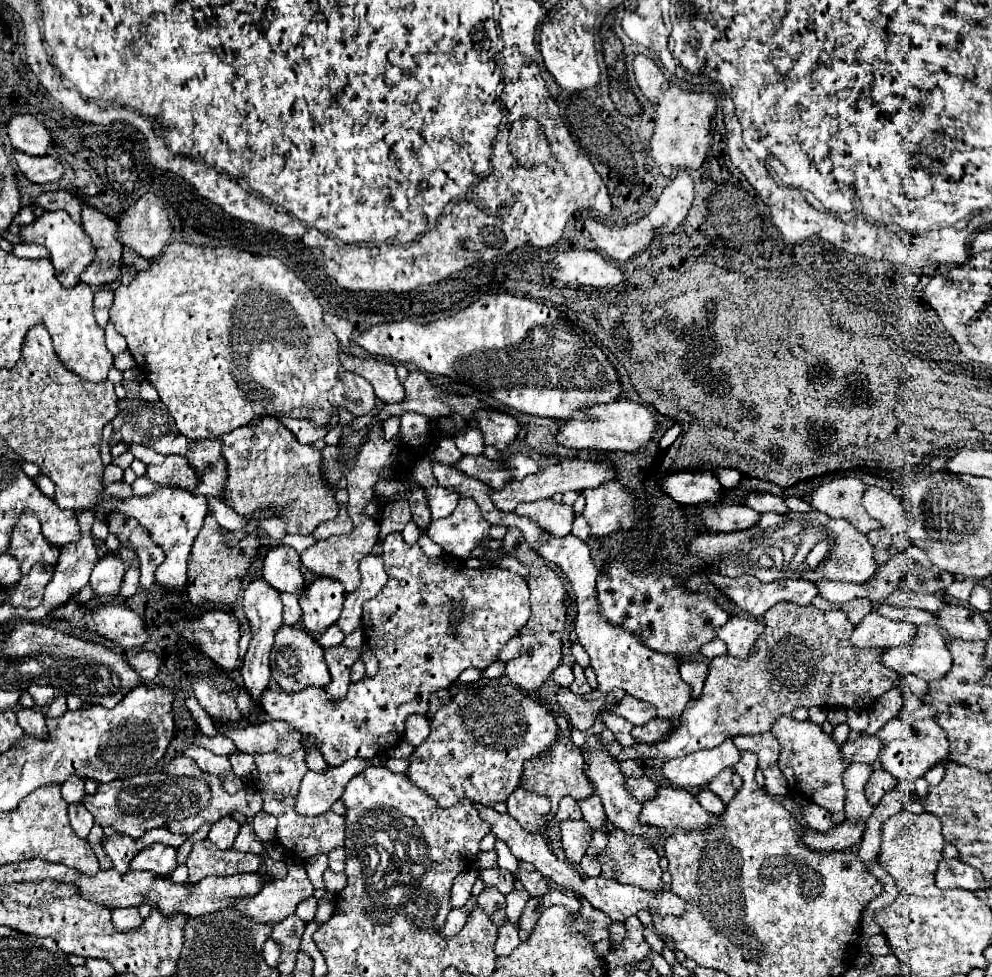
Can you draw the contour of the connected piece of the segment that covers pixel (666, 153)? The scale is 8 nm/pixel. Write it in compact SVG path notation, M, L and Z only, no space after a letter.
M633 53L633 70L635 70L635 80L641 88L641 94L653 104L655 108L655 132L649 140L649 150L659 166L663 176L673 176L681 168L697 170L707 154L707 148L711 146L711 118L715 116L717 100L709 92L687 92L681 90L675 84L669 84L663 70L657 66L653 58L647 54Z

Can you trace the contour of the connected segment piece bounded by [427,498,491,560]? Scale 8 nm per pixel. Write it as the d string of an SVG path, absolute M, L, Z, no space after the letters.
M461 498L451 516L431 522L427 536L447 554L467 560L471 550L489 538L491 524L483 520L479 506L471 498Z

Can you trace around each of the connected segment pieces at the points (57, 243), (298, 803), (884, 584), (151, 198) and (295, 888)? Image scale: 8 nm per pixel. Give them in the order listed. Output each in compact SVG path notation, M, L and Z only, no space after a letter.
M45 212L35 222L25 226L21 230L21 236L27 244L41 244L41 246L49 248L51 262L55 266L55 276L65 288L71 288L79 282L81 272L91 264L91 260L95 256L95 246L91 244L91 238L87 238L83 228L79 224L75 224L67 212Z
M351 758L337 768L329 768L325 774L307 772L301 780L301 788L295 798L295 812L299 812L301 816L319 816L327 812L331 804L335 804L341 798L347 782L371 764L385 764L385 758L381 760L379 758L371 758L371 760Z
M911 546L905 552L895 552L895 556L891 556L891 560L887 560L887 564L881 564L875 572L875 576L863 584L845 584L845 582L829 582L829 580L817 580L817 588L819 588L819 596L829 600L829 602L847 602L853 598L869 598L871 604L883 604L885 598L901 588L901 590L911 590L911 592L921 592L921 594L937 594L941 592L945 586L949 586L953 582L951 573L945 570L935 570L935 565L929 562L923 550Z
M143 194L129 210L119 214L117 226L117 240L147 260L163 252L173 232L163 202L155 194Z
M291 860L287 864L287 876L283 880L265 884L263 890L251 898L237 898L235 908L243 914L255 918L257 922L279 922L295 914L295 908L301 900L313 896L315 888L307 878L303 864Z

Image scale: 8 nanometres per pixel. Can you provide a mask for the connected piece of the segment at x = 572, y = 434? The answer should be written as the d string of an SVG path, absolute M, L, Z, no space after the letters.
M617 400L611 404L591 406L591 408L587 408L587 416L589 416L587 420L565 420L565 422L561 422L561 426L555 434L555 442L563 444L571 450L635 452L635 450L643 448L651 440L653 430L657 430L653 414L645 406L631 402L631 400Z

